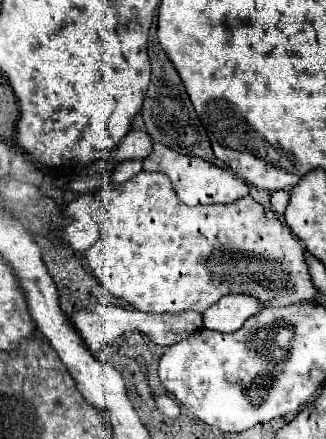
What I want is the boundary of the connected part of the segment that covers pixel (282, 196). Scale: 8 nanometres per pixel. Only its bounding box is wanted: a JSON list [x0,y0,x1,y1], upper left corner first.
[270,189,290,215]

